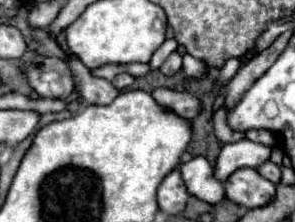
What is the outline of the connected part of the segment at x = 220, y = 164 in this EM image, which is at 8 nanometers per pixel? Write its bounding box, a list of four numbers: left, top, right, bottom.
[214,140,270,182]

